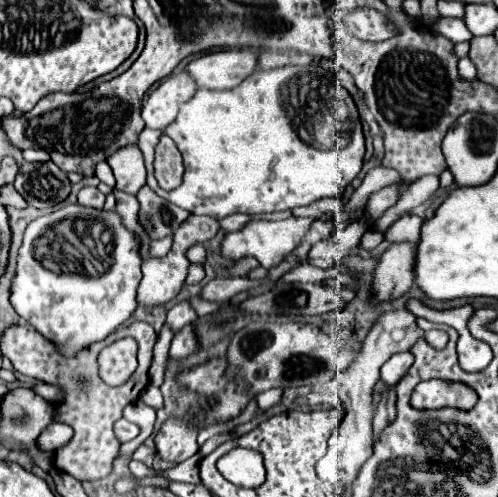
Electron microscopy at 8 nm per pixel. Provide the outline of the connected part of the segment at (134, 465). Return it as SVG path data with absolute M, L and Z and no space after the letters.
M136 460L130 462L130 472L132 472L136 478L146 478L146 476L150 476L150 474L160 474L160 472L156 472L156 470L152 470L152 468L144 466L142 462L136 462Z

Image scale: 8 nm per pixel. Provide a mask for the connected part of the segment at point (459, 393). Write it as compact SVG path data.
M426 380L420 382L412 392L412 406L426 408L472 408L476 404L476 392L461 382L446 382L446 380Z

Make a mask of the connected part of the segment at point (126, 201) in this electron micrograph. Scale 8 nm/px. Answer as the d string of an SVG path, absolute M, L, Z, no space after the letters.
M114 190L114 196L116 196L116 212L120 212L124 224L128 224L128 228L132 228L140 236L140 242L144 244L144 256L146 256L150 240L148 240L148 236L144 236L140 224L136 224L136 212L138 212L136 198L126 192L120 192L120 190Z

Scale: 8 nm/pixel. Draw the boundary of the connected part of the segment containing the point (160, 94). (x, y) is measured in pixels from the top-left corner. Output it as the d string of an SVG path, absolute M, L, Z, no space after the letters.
M188 72L170 74L164 78L156 90L150 92L148 100L142 106L142 118L148 128L166 128L170 122L174 122L180 104L188 102L196 94L198 86Z

